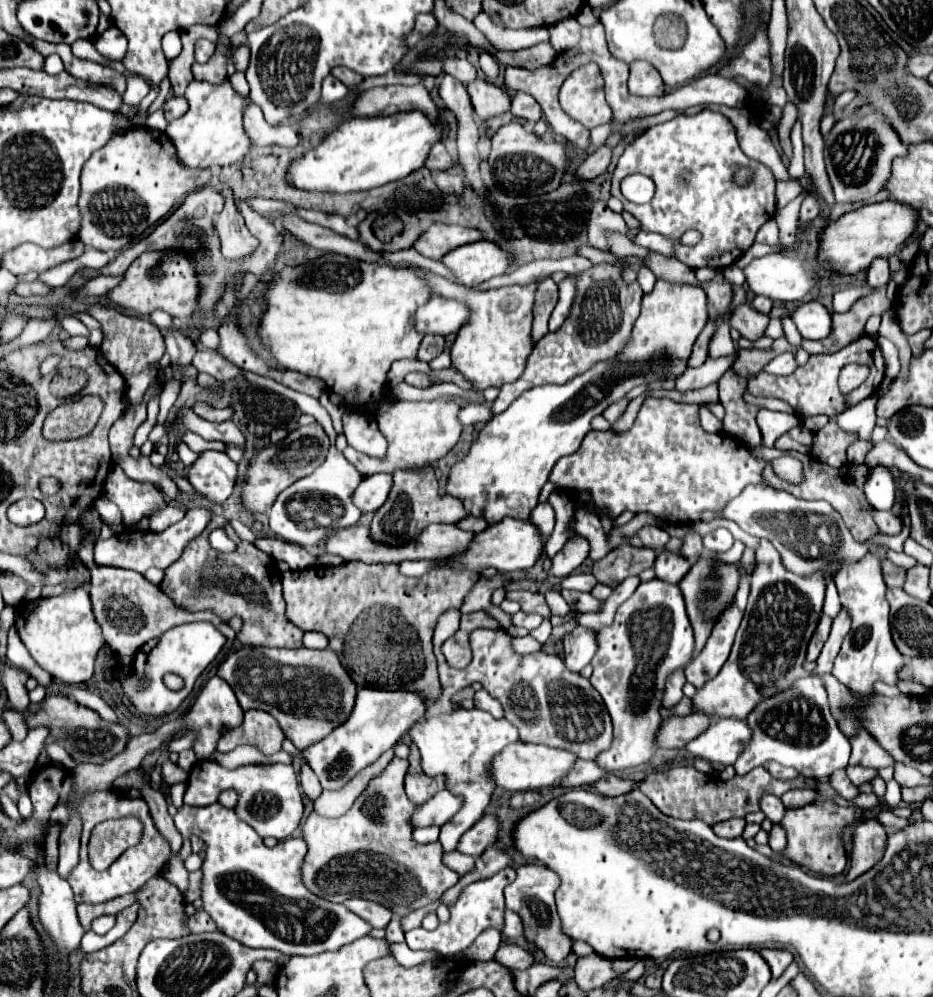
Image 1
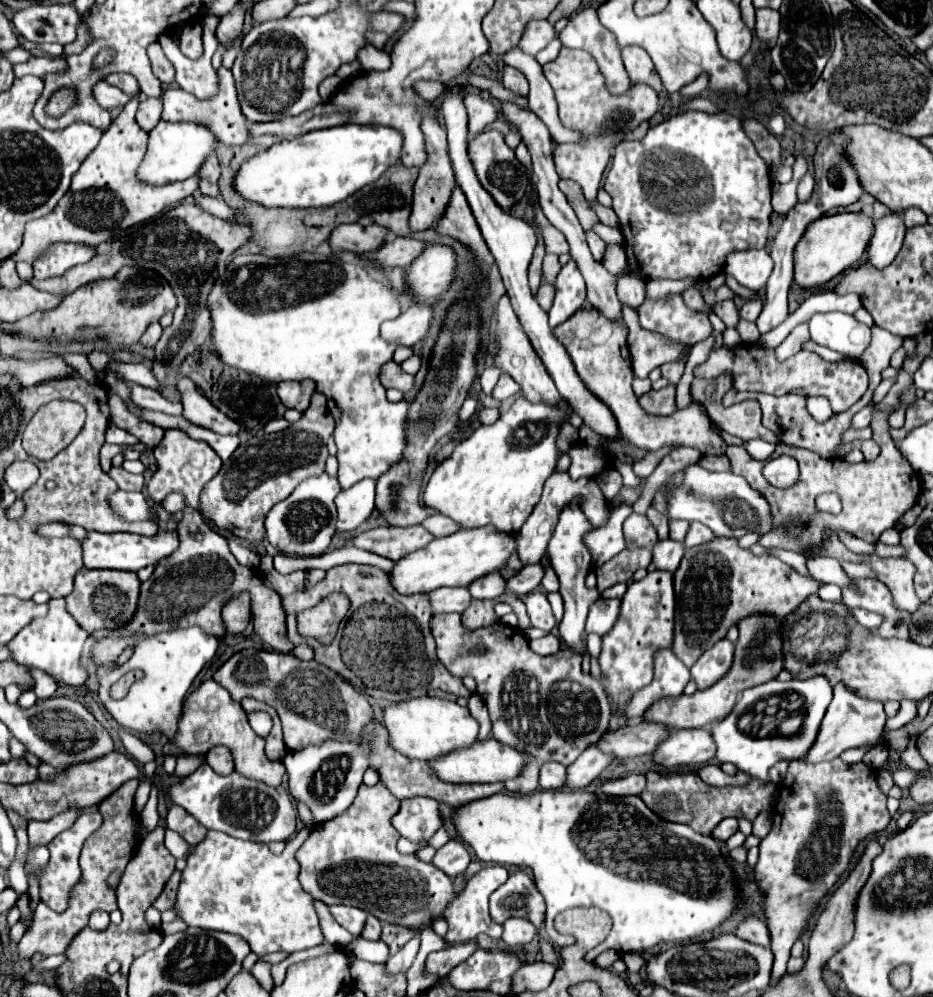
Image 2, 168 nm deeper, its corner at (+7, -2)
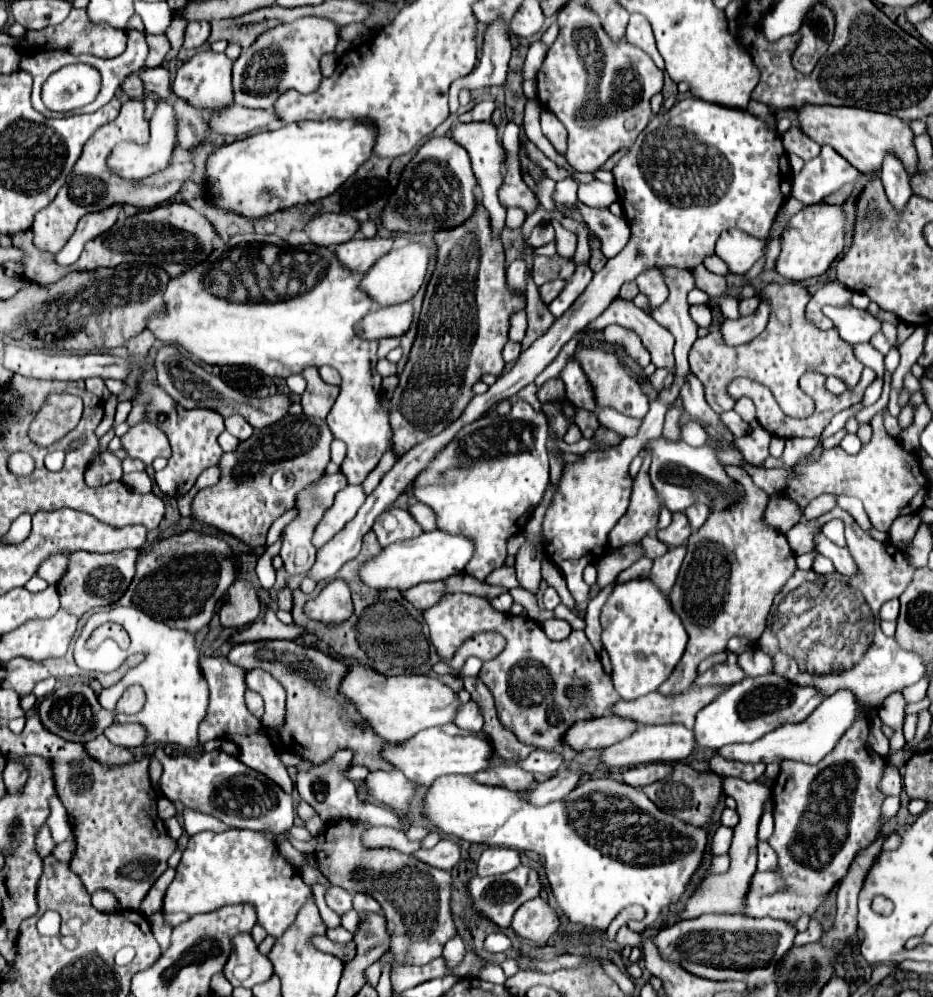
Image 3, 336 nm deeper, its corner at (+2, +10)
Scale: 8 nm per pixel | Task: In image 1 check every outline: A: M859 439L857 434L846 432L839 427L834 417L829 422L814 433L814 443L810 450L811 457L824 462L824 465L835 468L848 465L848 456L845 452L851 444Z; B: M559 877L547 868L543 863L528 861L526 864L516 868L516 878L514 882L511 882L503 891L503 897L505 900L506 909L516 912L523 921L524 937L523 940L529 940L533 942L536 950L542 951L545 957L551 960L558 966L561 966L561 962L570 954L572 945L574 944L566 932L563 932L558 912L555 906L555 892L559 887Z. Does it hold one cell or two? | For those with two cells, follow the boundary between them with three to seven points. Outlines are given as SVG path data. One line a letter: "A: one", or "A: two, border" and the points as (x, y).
A: one
B: one

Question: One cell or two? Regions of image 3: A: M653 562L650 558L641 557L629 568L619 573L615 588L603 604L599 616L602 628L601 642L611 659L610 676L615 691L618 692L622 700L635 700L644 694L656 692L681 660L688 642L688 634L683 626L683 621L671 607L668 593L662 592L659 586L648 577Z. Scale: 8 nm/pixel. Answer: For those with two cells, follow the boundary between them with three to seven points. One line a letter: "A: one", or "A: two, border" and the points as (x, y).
A: two, border (648, 577), (628, 579), (616, 583)

